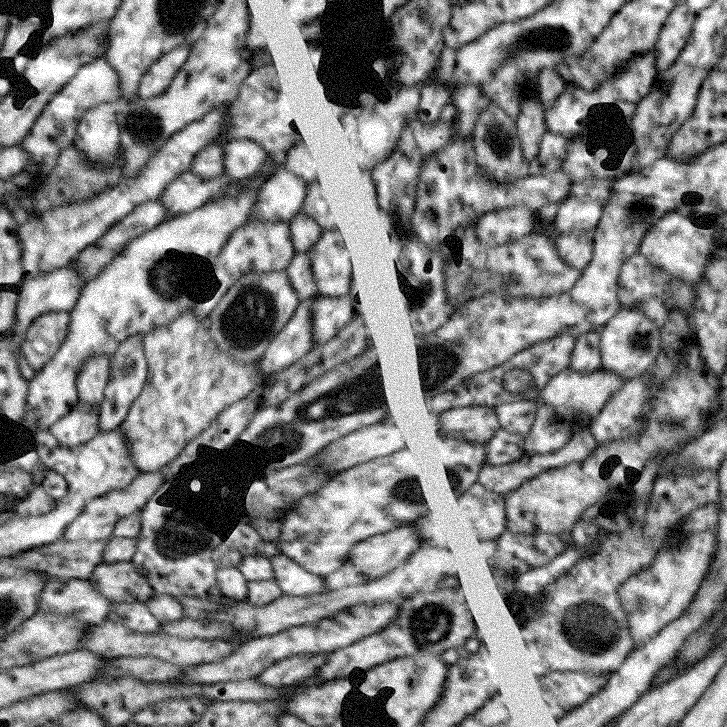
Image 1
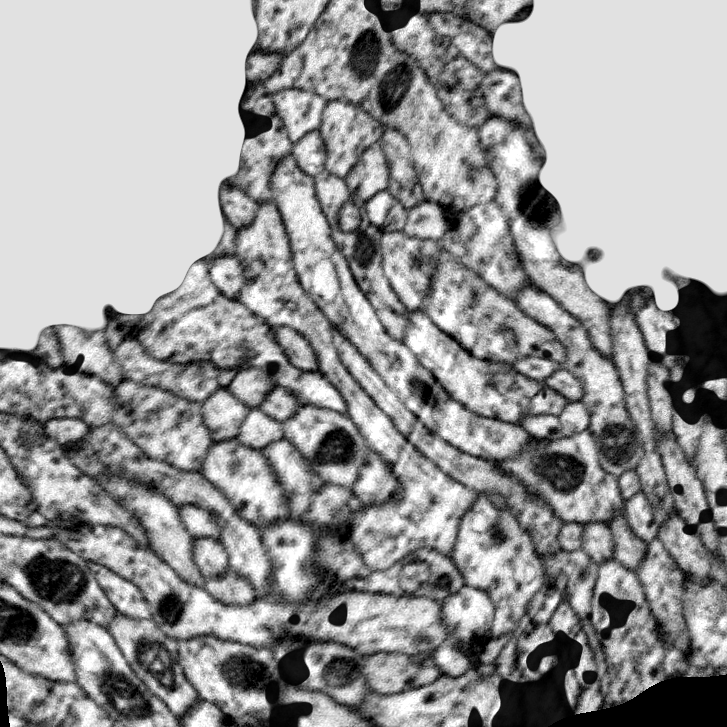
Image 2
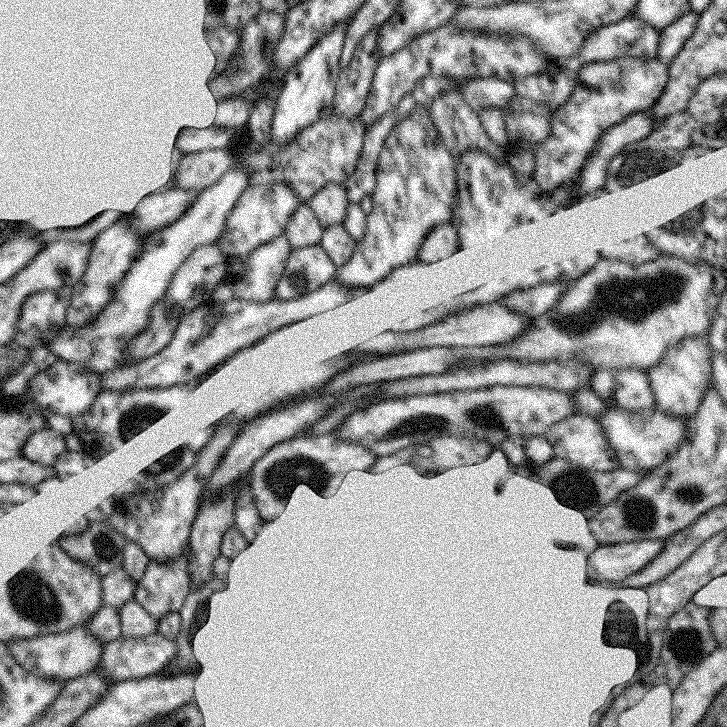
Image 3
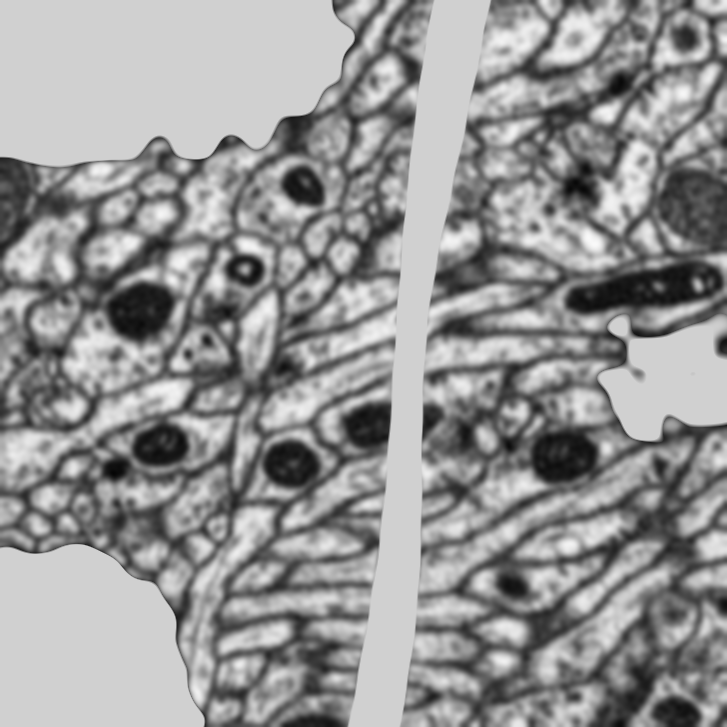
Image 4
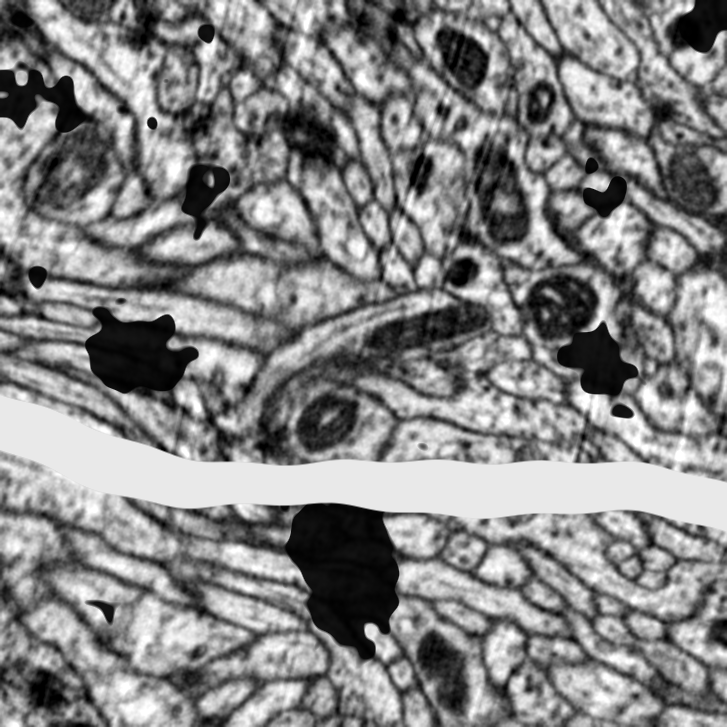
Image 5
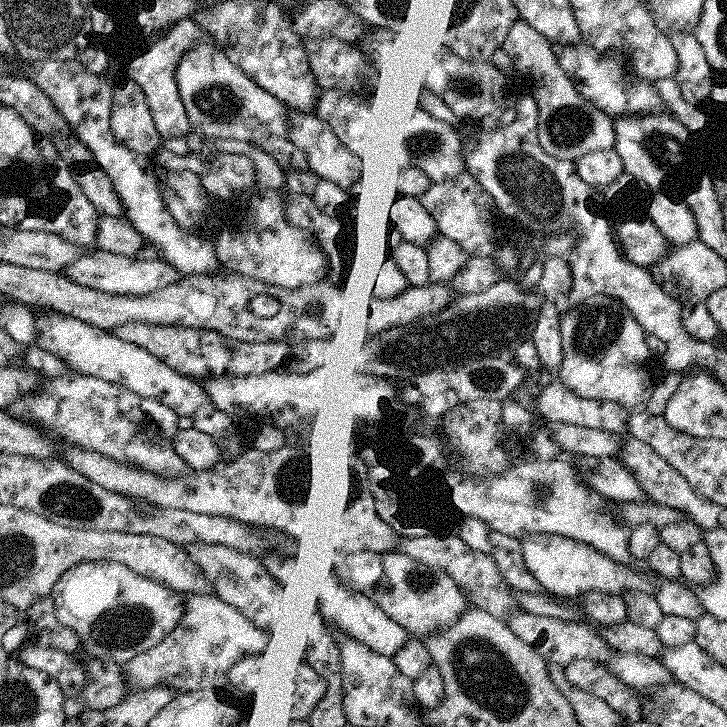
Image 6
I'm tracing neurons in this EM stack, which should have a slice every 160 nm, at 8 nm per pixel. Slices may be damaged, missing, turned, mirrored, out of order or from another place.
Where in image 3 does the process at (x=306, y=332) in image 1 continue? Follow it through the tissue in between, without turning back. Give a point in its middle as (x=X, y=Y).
(x=415, y=176)

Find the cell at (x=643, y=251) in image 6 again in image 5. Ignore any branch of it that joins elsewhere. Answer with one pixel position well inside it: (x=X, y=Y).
(x=569, y=213)

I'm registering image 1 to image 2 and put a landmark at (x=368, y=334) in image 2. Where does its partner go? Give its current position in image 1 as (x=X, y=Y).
(x=360, y=395)

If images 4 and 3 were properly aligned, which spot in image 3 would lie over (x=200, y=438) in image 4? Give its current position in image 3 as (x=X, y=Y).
(x=198, y=446)

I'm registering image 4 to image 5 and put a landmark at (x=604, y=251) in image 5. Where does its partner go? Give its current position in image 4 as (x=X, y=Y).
(x=91, y=272)

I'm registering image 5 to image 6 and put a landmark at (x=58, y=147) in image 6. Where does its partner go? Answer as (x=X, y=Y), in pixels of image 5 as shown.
(x=101, y=121)

